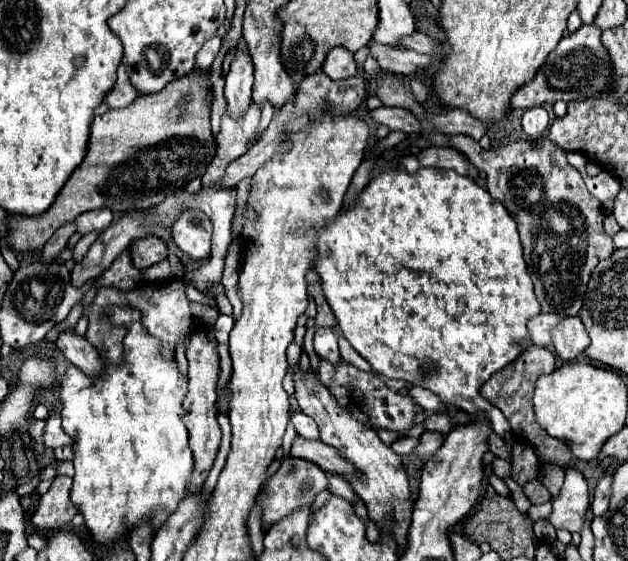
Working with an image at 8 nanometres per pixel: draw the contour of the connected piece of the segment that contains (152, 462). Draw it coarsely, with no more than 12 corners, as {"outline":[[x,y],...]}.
{"outline":[[129,305],[119,363],[69,365],[71,501],[97,543],[185,495],[187,375]]}

